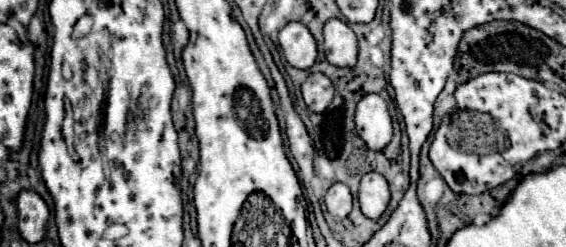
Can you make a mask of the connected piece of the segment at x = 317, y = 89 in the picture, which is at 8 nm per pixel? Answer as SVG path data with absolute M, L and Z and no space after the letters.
M309 74L301 86L301 92L311 112L323 112L333 100L333 84L325 74Z

